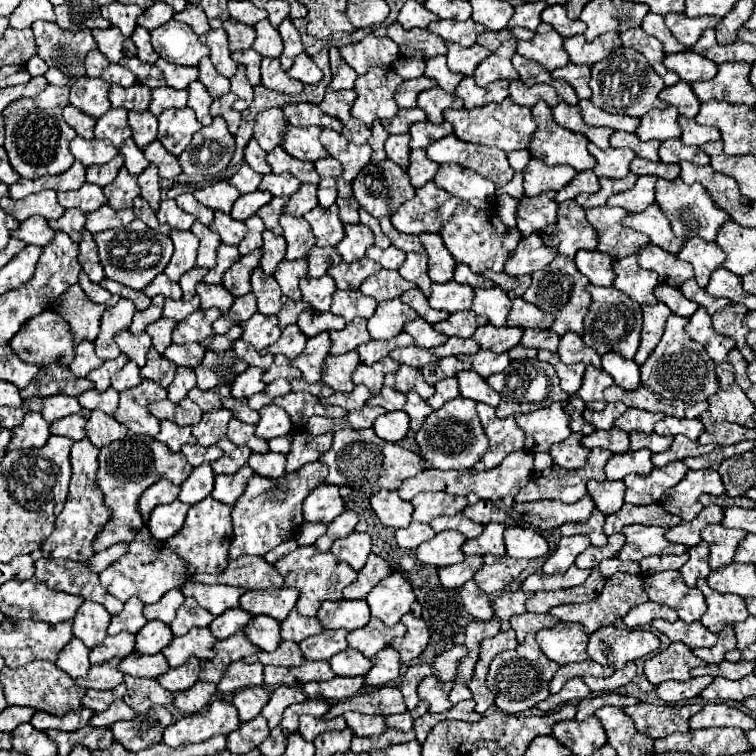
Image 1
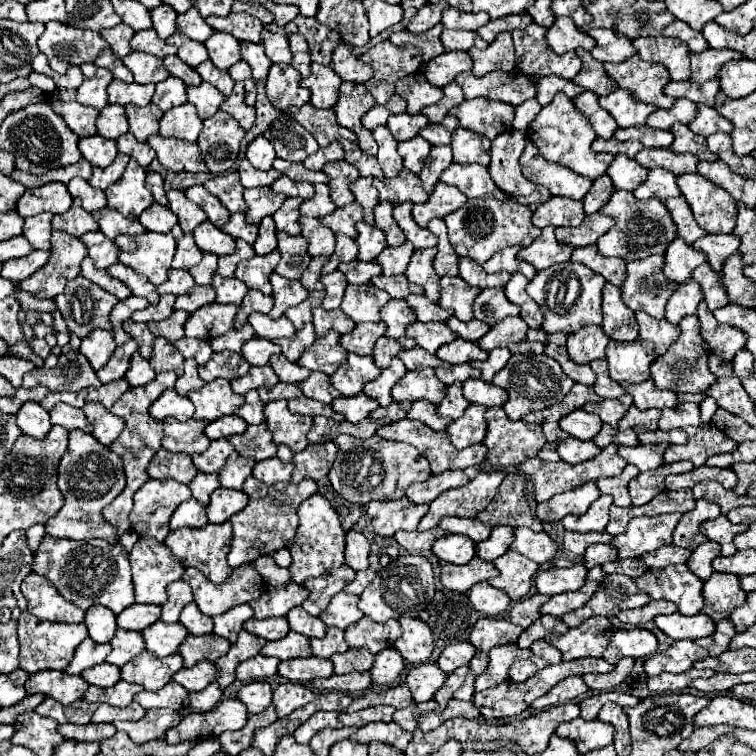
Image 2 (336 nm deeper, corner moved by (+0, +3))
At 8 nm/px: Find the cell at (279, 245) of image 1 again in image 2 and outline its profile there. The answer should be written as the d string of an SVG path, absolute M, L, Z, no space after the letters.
M277 232L277 242L281 260L275 272L285 278L299 278L311 260L311 256L307 254L307 240L301 234L289 236L285 232Z

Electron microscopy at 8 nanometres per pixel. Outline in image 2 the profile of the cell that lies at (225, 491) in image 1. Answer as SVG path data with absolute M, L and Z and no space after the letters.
M217 488L211 494L211 500L207 504L207 516L209 522L221 524L229 520L233 514L243 510L247 506L247 494L243 490L227 490L227 488Z

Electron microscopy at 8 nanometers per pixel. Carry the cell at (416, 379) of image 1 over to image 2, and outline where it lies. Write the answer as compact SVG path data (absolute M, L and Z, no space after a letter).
M419 368L407 372L395 386L393 386L393 400L395 402L415 402L415 400L429 400L433 404L439 404L445 398L447 386L435 378L435 372L431 368Z

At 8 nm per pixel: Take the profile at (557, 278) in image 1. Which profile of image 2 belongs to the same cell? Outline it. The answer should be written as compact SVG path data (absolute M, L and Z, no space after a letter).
M563 262L553 264L541 272L529 282L527 294L539 304L543 312L543 330L547 334L553 332L577 332L583 326L589 324L601 324L601 290L603 290L605 278L593 270L589 270L585 264L577 262Z

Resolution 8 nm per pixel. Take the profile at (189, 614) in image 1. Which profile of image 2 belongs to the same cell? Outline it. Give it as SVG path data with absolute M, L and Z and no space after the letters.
M195 602L187 604L181 612L181 618L179 618L181 624L185 624L185 628L189 630L189 634L195 634L195 636L203 636L203 634L211 634L213 632L213 620L209 616L205 616Z

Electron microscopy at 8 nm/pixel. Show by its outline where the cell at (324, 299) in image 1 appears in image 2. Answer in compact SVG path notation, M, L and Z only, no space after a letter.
M335 270L327 276L321 276L321 282L325 284L325 300L323 300L323 308L325 310L333 310L333 308L339 308L341 300L343 300L343 292L347 288L347 280L343 276L343 272Z

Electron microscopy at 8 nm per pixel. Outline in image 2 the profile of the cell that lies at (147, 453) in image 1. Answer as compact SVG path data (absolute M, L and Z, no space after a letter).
M161 448L153 456L153 460L147 468L147 474L149 474L149 478L157 478L157 480L173 478L181 484L189 484L195 478L197 470L187 454L173 454L173 452L167 452Z

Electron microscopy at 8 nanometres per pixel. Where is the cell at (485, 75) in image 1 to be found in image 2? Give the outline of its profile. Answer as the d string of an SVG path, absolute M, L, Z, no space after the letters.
M509 32L497 34L497 38L485 48L471 48L469 56L473 60L473 74L483 76L493 70L513 70L515 68L515 50Z

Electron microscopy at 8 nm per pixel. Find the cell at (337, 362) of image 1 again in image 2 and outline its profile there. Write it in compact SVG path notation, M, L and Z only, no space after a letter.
M349 354L347 362L337 368L337 372L331 376L333 386L343 394L343 396L357 396L361 394L363 386L379 376L381 368L375 366L371 356L359 356L359 354Z

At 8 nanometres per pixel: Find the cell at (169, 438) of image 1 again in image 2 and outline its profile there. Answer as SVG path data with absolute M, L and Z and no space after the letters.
M165 418L165 436L163 448L169 452L185 452L195 454L209 448L209 438L203 434L203 428L209 424L205 420L187 420L179 422L175 418Z

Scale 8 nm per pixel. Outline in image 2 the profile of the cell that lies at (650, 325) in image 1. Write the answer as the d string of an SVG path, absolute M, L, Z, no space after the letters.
M637 312L637 324L639 324L639 338L649 340L655 344L655 352L663 354L667 348L677 340L679 336L679 326L667 322L667 320L655 320L647 316L645 312Z

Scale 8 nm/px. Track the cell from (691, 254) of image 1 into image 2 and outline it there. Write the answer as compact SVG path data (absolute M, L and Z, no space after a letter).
M707 234L701 240L697 240L693 244L695 248L699 248L701 252L707 254L707 260L711 264L711 268L715 272L719 272L723 268L723 262L737 252L739 248L739 238L735 238L733 234Z

